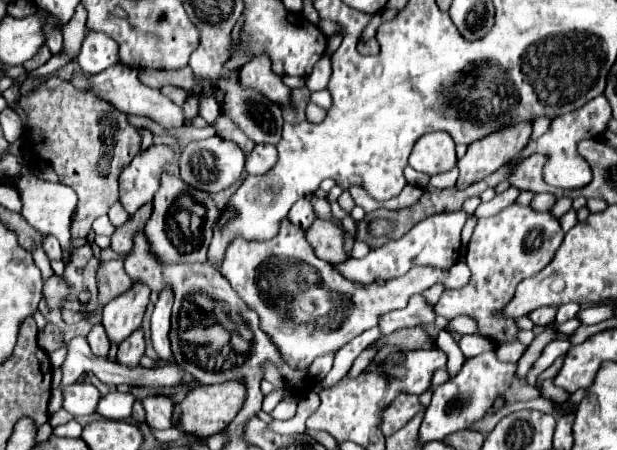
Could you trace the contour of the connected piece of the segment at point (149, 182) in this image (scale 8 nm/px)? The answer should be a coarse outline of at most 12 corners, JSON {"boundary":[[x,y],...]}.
{"boundary":[[141,150],[119,176],[121,204],[135,214],[151,202],[175,150]]}

